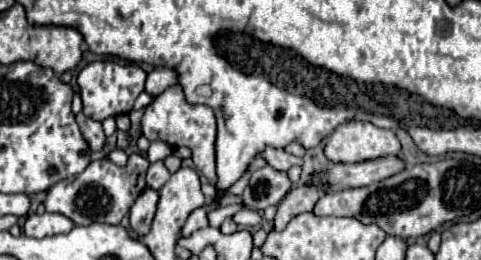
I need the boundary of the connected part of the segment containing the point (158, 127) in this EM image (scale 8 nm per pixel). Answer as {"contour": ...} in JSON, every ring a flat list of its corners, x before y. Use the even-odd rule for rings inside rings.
{"contour":[[172,85,162,95,154,97,142,115,142,135,150,141,166,141,170,147,190,147,196,171,212,185,216,183,216,119,214,111,206,105,188,105,180,85]]}

